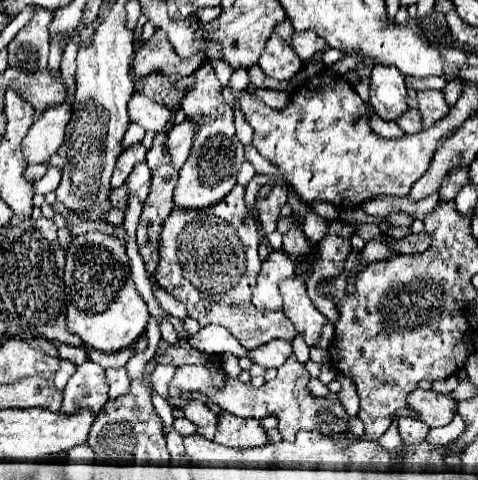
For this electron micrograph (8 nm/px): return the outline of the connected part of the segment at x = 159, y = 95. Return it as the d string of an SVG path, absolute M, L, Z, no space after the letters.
M148 74L134 84L134 94L142 94L170 110L180 110L182 94L186 94L190 86L194 86L194 76L166 78L162 74Z

